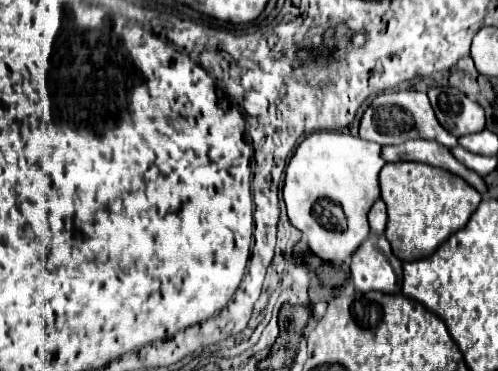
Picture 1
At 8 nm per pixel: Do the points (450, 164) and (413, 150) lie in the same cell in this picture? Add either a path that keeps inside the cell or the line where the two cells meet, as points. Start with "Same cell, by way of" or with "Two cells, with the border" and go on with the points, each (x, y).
Same cell, by way of (431, 156)

